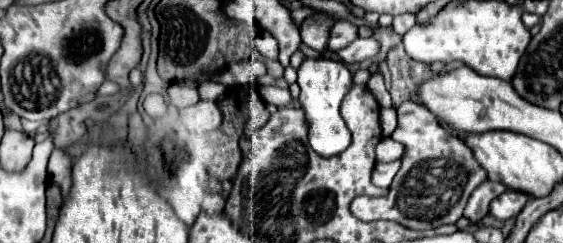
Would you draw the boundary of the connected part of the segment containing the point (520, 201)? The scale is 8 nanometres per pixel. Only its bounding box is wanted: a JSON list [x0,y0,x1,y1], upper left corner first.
[490,192,528,220]

